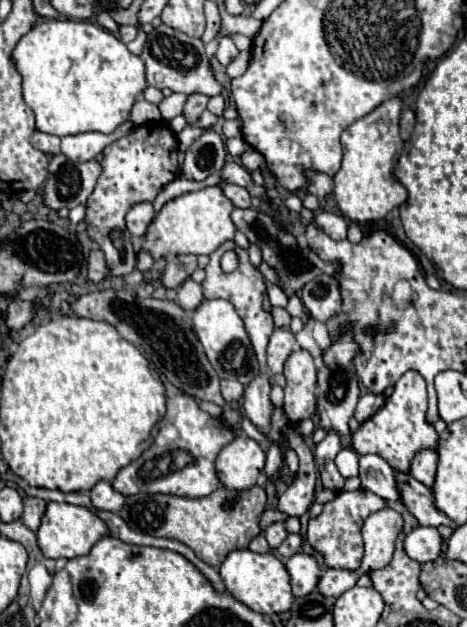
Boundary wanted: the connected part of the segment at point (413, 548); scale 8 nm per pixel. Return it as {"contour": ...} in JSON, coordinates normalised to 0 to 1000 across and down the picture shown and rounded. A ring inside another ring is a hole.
{"contour":[[[887,842],[869,858],[865,858],[865,877],[869,884],[891,893],[891,896],[916,896],[934,893],[946,874],[946,858],[934,842]]]}

